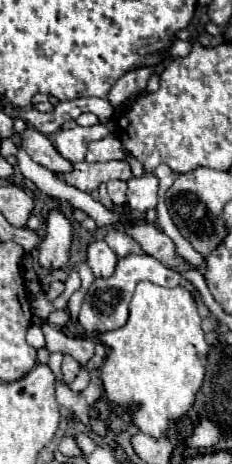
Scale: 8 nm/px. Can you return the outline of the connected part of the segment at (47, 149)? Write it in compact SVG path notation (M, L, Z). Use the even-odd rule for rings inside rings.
M27 127L25 131L21 131L21 147L29 153L29 157L43 165L45 169L53 171L53 173L65 173L65 171L71 171L71 163L67 159L63 159L59 155L59 151L53 147L53 143L43 135L39 133L37 129L33 127Z

